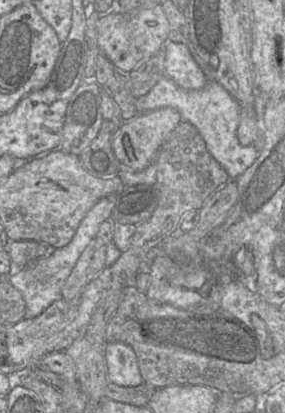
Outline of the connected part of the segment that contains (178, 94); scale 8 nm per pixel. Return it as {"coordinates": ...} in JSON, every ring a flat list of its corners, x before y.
{"coordinates":[[164,76,145,96,136,99,138,114,163,107,176,109,182,121,191,123,198,130,207,150,225,169,230,179,240,177,257,159,259,152,256,150,255,142,249,146,241,146,237,138,240,123,239,103,216,81,208,80,202,89,186,90]]}

